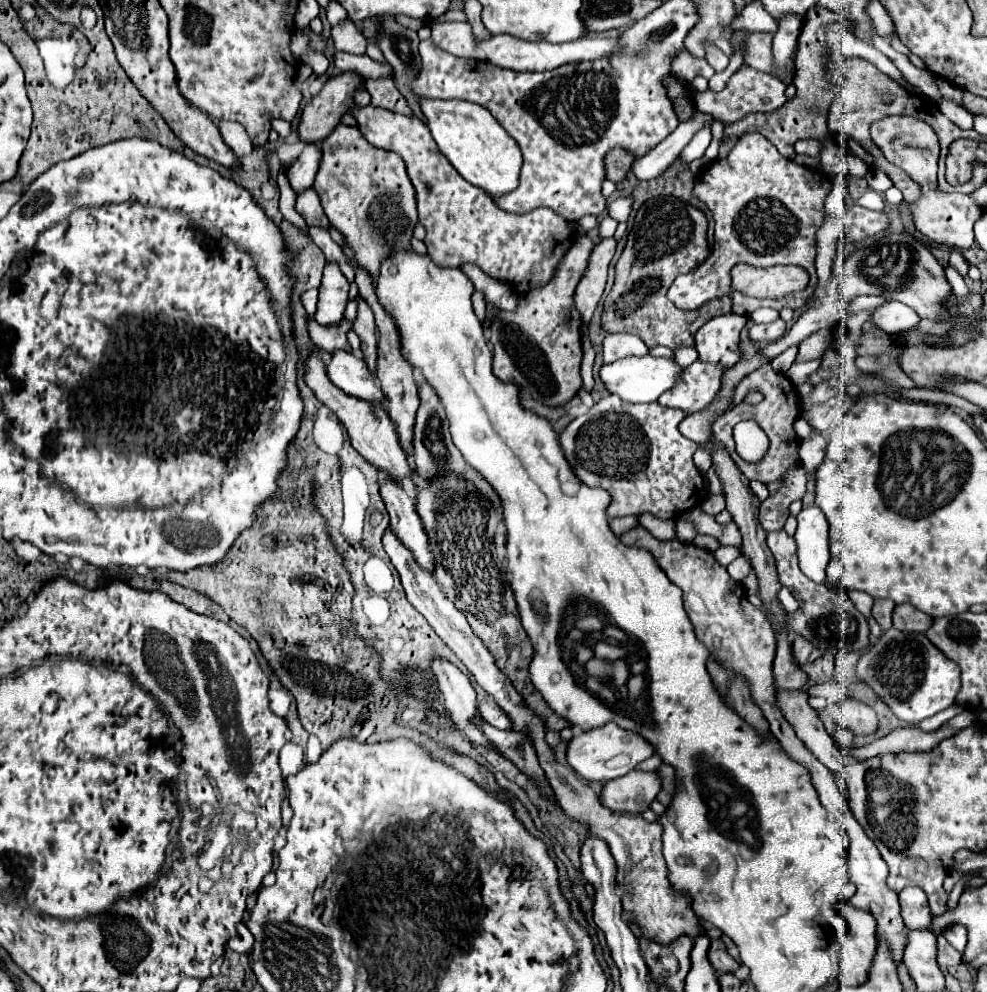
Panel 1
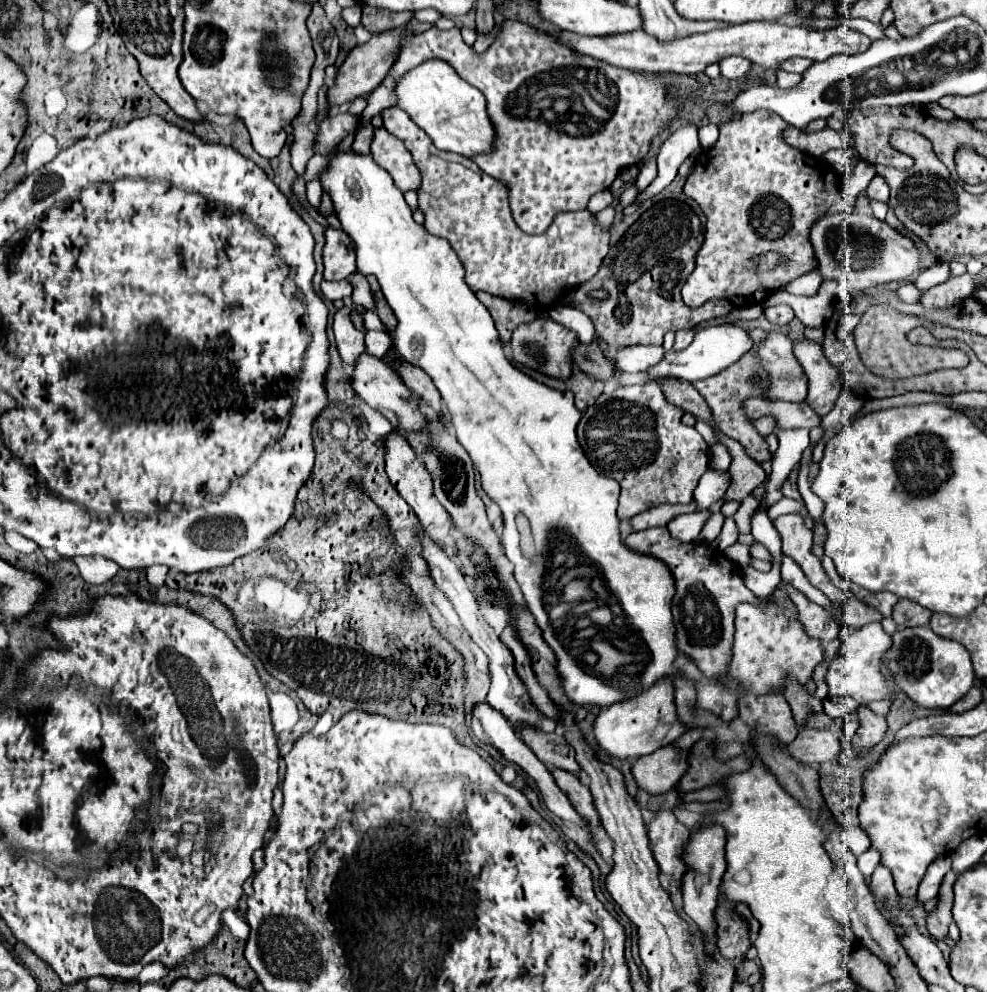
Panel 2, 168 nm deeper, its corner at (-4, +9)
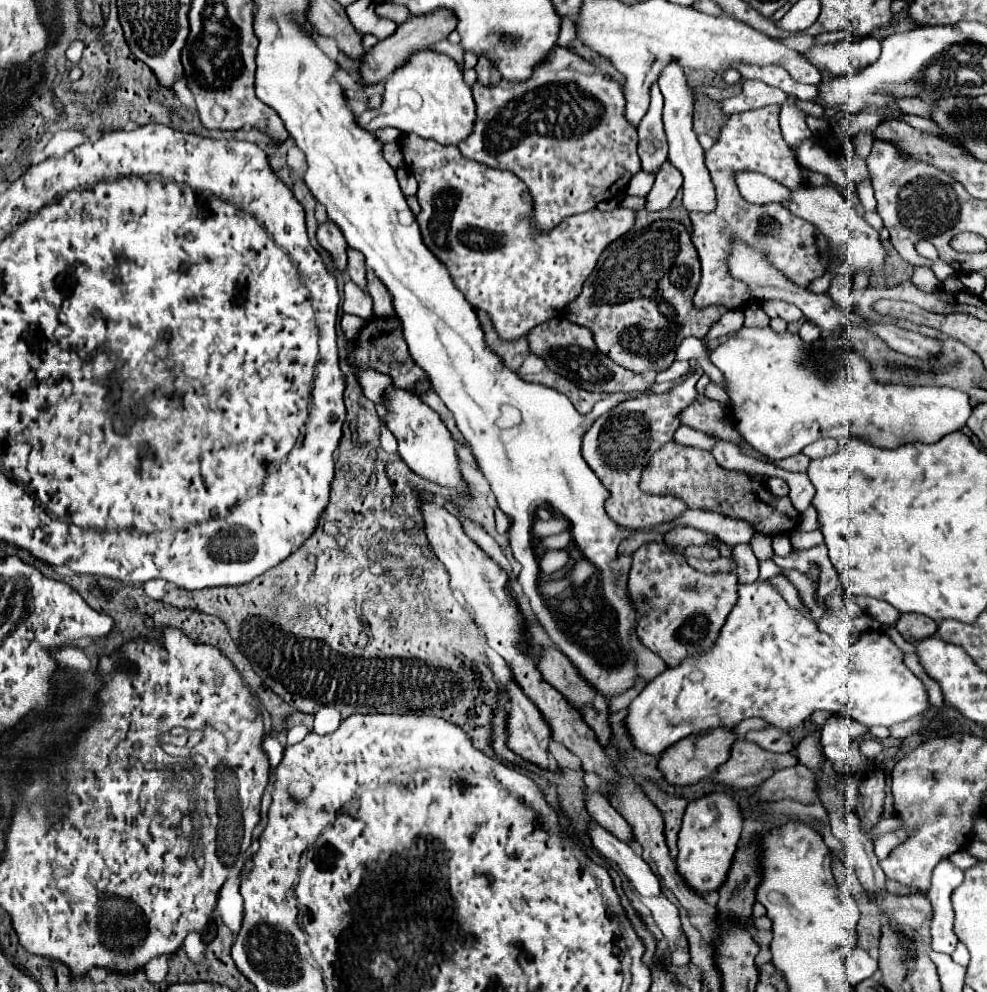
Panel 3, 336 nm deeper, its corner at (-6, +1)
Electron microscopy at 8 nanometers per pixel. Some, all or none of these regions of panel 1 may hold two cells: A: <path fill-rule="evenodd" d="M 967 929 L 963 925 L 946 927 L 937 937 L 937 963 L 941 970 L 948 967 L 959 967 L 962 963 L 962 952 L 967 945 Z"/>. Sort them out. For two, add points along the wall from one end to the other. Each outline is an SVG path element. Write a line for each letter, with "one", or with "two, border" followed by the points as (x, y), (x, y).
A: two, border (941, 933), (950, 944), (961, 953)

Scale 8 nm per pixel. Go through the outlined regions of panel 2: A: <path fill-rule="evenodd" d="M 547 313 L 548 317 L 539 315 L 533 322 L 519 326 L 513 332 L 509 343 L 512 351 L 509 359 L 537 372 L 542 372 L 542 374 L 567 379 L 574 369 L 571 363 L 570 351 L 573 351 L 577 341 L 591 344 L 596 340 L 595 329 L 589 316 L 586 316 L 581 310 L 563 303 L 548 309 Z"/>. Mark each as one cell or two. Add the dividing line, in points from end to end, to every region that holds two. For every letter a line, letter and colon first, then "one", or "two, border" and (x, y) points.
A: two, border (548, 317), (550, 316), (570, 329), (578, 340)

